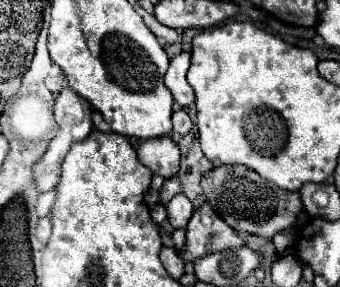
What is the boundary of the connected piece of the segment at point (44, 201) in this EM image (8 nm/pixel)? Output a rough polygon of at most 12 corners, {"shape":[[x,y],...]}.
{"shape":[[47,191],[37,201],[41,217],[51,211],[57,191]]}

